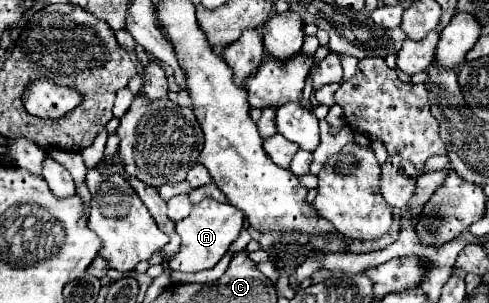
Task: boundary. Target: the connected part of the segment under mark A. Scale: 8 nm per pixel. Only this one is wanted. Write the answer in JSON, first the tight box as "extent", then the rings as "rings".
{"extent":[167,199,243,273],"rings":[[[205,199],[193,207],[189,217],[177,221],[175,227],[181,237],[181,247],[167,261],[169,269],[183,271],[183,273],[197,273],[197,271],[205,271],[205,269],[215,267],[221,261],[221,257],[229,251],[229,245],[233,241],[237,241],[237,237],[243,229],[243,213],[229,203]]]}

